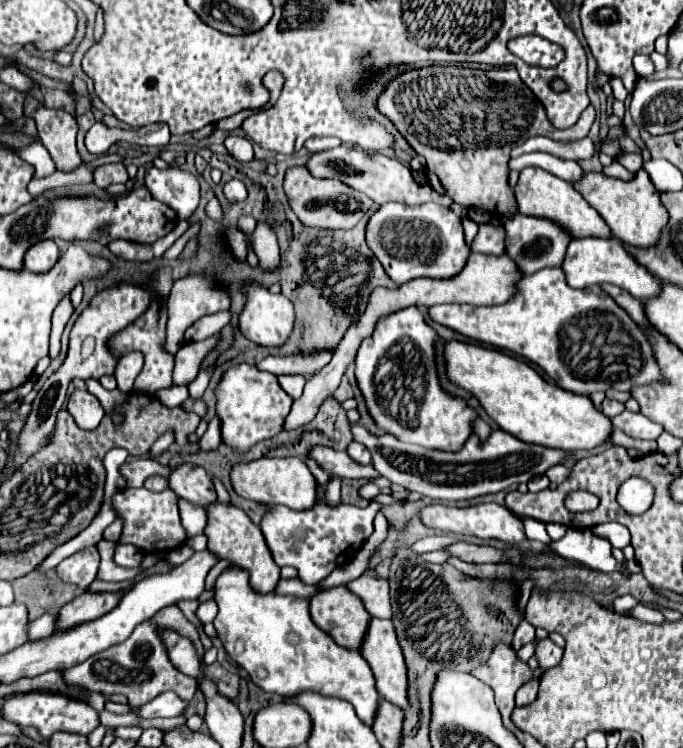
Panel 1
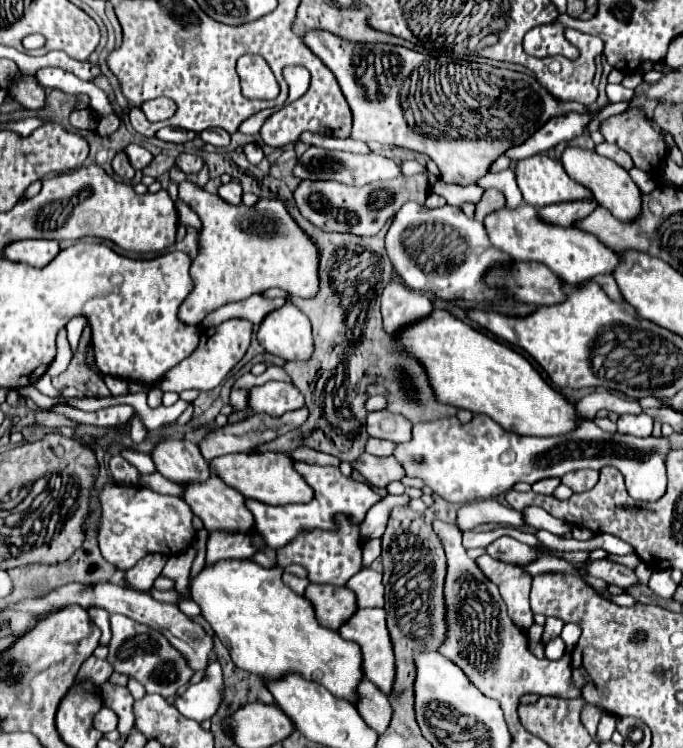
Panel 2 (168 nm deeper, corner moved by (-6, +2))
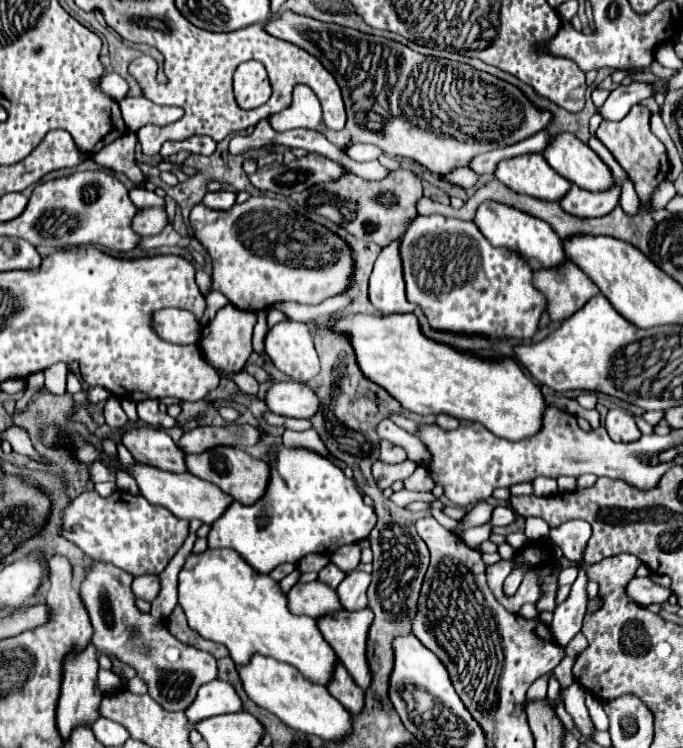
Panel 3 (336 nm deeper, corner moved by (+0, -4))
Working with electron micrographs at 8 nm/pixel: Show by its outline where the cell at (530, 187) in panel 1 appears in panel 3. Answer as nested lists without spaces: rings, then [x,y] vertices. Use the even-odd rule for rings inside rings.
[[[529,153],[499,161],[495,177],[515,193],[547,201],[559,201],[571,187],[565,177],[549,167],[541,153]]]

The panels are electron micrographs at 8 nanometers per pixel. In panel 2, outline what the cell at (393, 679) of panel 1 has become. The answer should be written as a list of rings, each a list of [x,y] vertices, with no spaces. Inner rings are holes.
[[[359,609],[351,621],[347,621],[339,633],[343,639],[355,641],[361,647],[363,653],[363,673],[369,681],[373,681],[383,693],[391,693],[391,687],[395,683],[395,653],[393,653],[393,643],[391,635],[387,631],[387,621],[385,621],[385,611],[383,609]]]

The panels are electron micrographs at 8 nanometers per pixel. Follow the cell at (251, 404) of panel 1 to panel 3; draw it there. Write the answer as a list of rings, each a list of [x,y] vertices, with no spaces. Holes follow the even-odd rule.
[[[285,381],[285,383],[275,383],[269,389],[267,405],[273,413],[283,417],[311,419],[313,413],[317,413],[321,401],[317,393],[313,393],[313,389],[309,389],[305,383]]]

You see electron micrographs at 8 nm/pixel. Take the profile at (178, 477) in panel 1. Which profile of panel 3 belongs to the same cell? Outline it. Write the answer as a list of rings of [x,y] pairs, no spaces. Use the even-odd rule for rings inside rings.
[[[147,425],[125,429],[121,443],[135,457],[135,461],[159,467],[171,473],[183,473],[185,453],[173,443],[173,439],[163,429],[147,429]]]

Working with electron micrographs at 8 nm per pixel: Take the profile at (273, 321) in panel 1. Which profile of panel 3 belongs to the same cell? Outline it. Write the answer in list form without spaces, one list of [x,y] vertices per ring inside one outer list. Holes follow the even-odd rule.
[[[281,321],[265,337],[265,353],[293,381],[307,383],[319,373],[319,357],[307,323]]]

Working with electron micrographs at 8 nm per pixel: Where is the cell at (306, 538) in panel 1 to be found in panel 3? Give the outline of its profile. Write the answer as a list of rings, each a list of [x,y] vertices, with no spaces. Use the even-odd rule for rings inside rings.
[[[329,563],[327,567],[323,567],[323,569],[319,571],[319,581],[327,583],[331,589],[335,589],[335,587],[343,581],[343,577],[345,577],[345,573],[343,573],[339,567],[335,567],[333,563]]]

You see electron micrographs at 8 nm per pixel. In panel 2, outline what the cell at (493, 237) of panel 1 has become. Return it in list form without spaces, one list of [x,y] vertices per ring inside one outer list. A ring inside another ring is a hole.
[[[521,205],[515,211],[499,209],[487,215],[485,229],[493,247],[507,253],[515,261],[537,261],[547,265],[565,283],[577,285],[597,275],[611,275],[621,263],[621,257],[611,247],[595,239],[595,235],[579,231],[579,227],[557,227],[543,223],[537,219],[537,209],[529,205]]]

